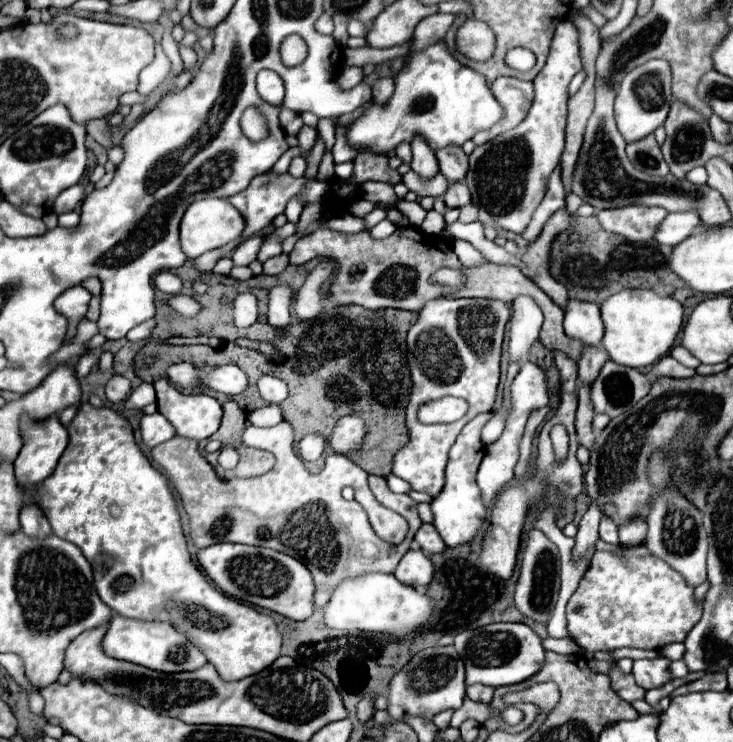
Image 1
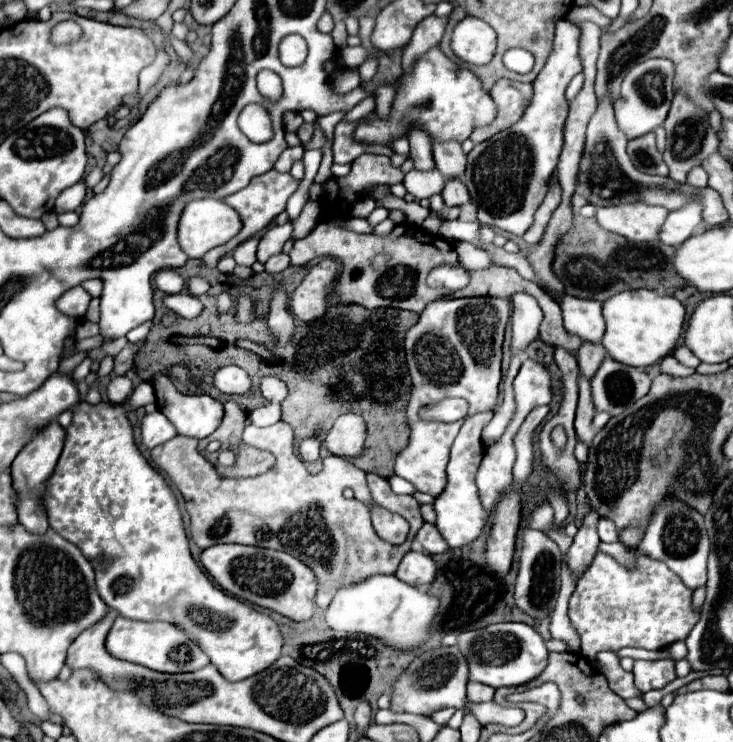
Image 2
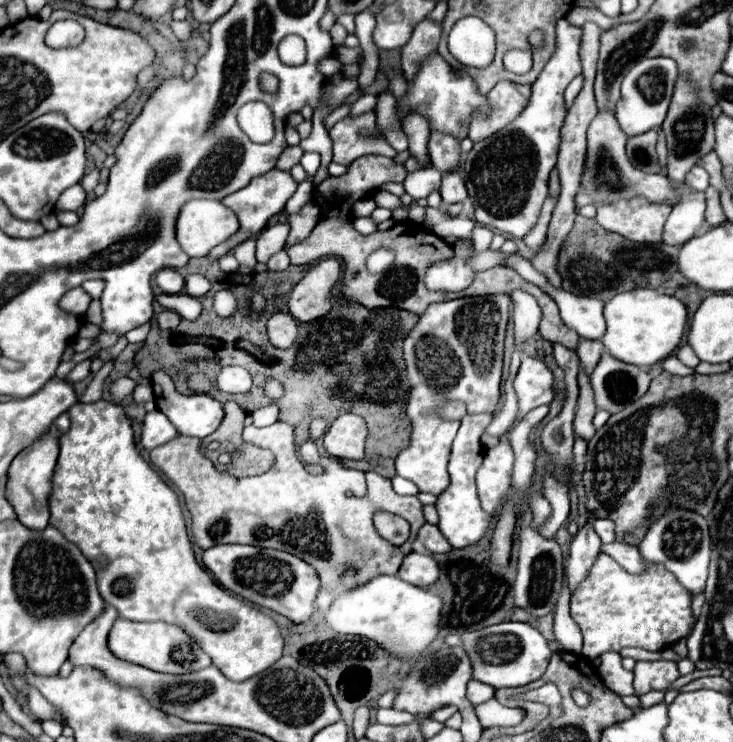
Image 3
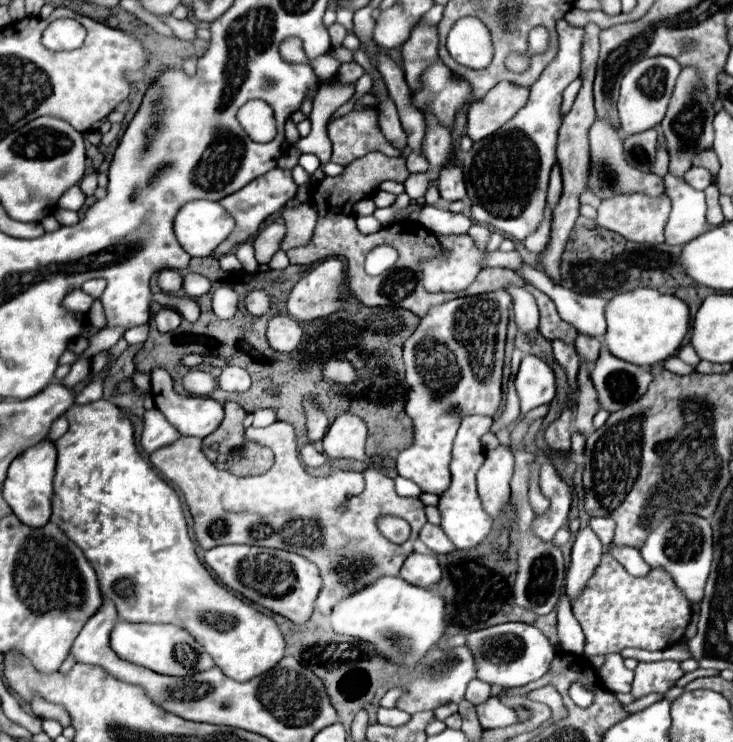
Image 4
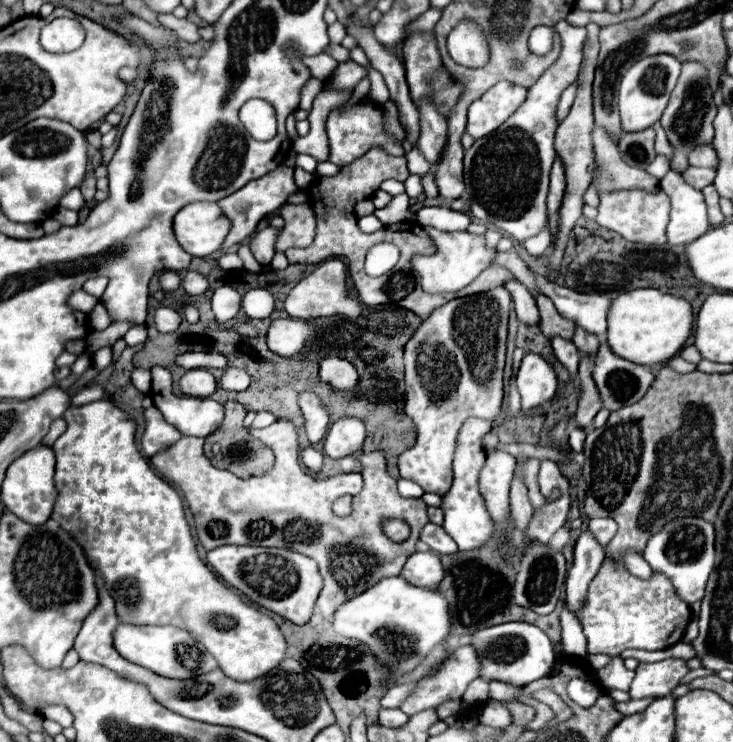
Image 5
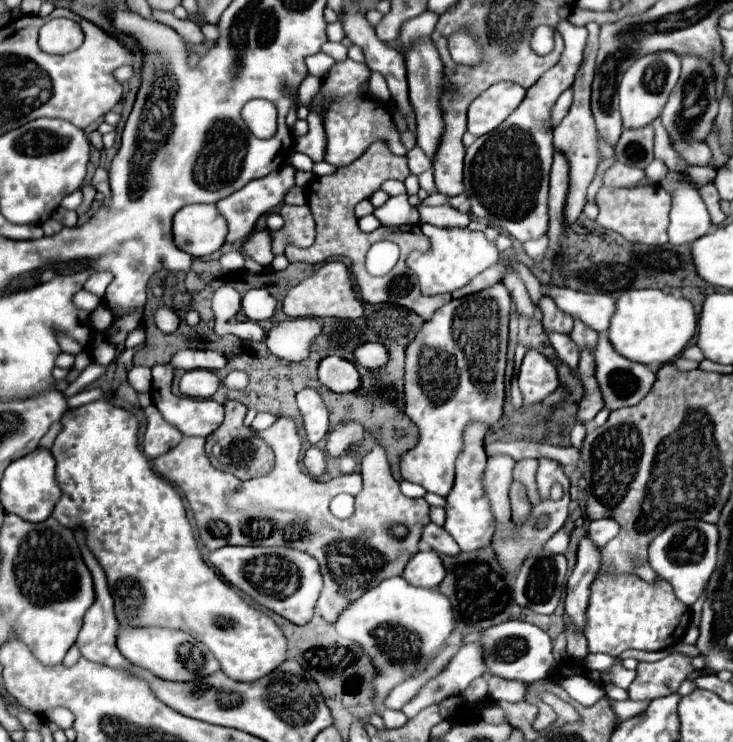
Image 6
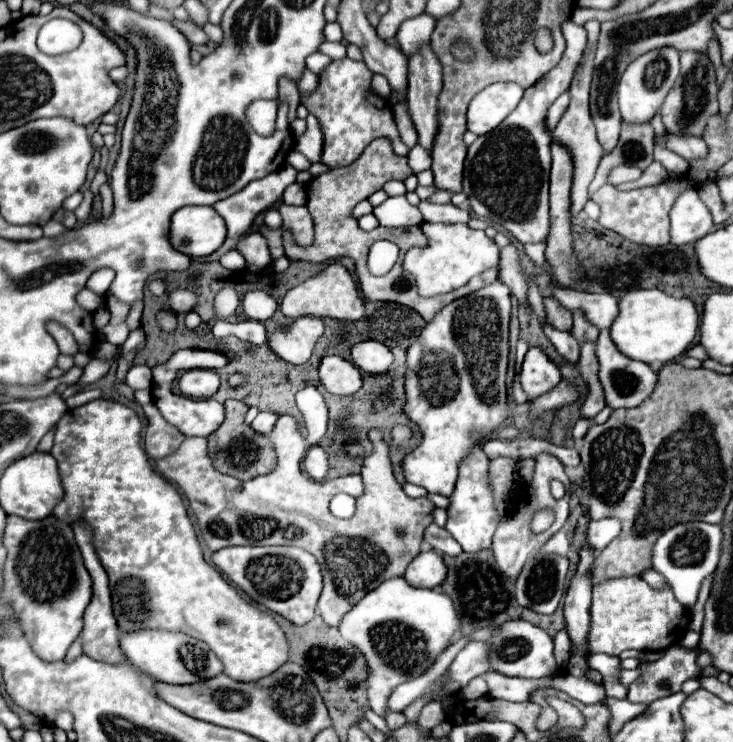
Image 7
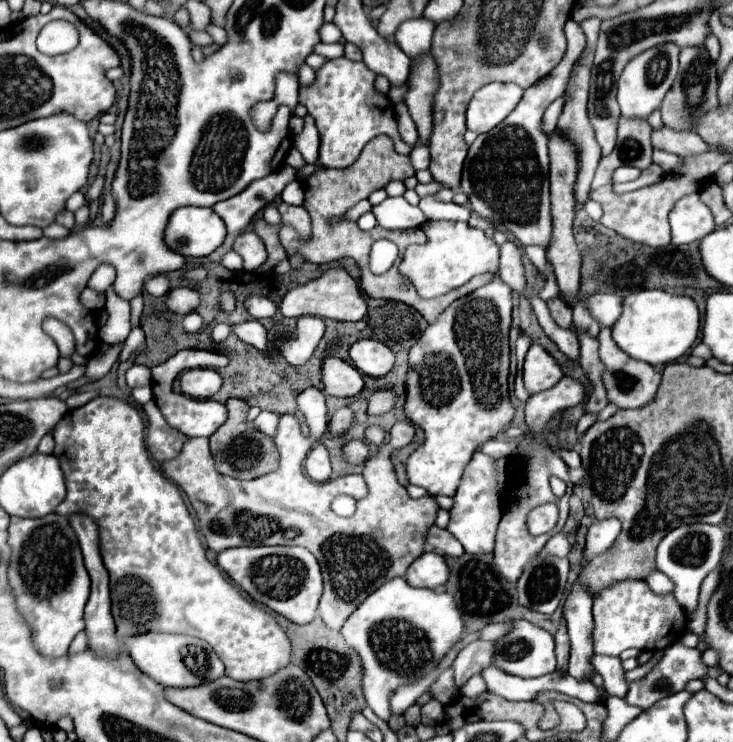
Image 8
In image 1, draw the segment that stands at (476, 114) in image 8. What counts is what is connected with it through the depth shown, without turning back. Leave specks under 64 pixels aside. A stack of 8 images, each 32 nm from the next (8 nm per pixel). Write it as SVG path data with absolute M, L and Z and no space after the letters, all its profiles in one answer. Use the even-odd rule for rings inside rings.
M514 76L496 78L496 82L492 84L492 92L498 98L498 102L504 106L506 118L502 118L492 130L478 132L472 138L476 146L486 144L488 140L494 140L498 134L504 134L504 132L516 128L516 124L520 124L524 120L524 116L528 114L528 108L534 100L532 82L520 80L520 78L514 78Z

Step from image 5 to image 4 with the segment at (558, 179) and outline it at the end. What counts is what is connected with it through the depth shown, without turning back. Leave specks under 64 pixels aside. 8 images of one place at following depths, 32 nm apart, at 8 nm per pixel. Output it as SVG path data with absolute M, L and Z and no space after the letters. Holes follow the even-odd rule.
M554 166L552 168L552 174L550 174L550 190L548 190L548 202L552 206L556 206L558 198L560 198L560 192L562 192L562 178L560 178L560 168Z

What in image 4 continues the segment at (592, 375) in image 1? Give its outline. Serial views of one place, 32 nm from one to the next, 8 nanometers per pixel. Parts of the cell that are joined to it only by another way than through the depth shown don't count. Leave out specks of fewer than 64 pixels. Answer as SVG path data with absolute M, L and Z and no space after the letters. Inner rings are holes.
M578 334L576 338L576 350L580 354L580 360L586 362L586 364L594 364L600 356L600 348L602 348L602 342L598 338L590 338L590 336L582 336Z

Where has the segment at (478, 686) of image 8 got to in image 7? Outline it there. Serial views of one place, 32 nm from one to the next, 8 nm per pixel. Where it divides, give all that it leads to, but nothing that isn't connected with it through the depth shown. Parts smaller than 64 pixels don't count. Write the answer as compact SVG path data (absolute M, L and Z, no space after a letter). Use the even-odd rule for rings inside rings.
M484 676L474 678L474 680L462 690L462 696L464 696L466 700L478 700L478 698L482 698L482 696L486 696L486 694L488 694L488 686L486 686Z

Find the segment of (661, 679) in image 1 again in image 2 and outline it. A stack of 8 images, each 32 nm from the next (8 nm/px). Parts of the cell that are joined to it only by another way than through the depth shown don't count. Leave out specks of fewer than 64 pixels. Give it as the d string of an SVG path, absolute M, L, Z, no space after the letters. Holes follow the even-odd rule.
M636 660L634 662L634 682L642 692L652 688L664 688L668 682L676 678L674 660Z

